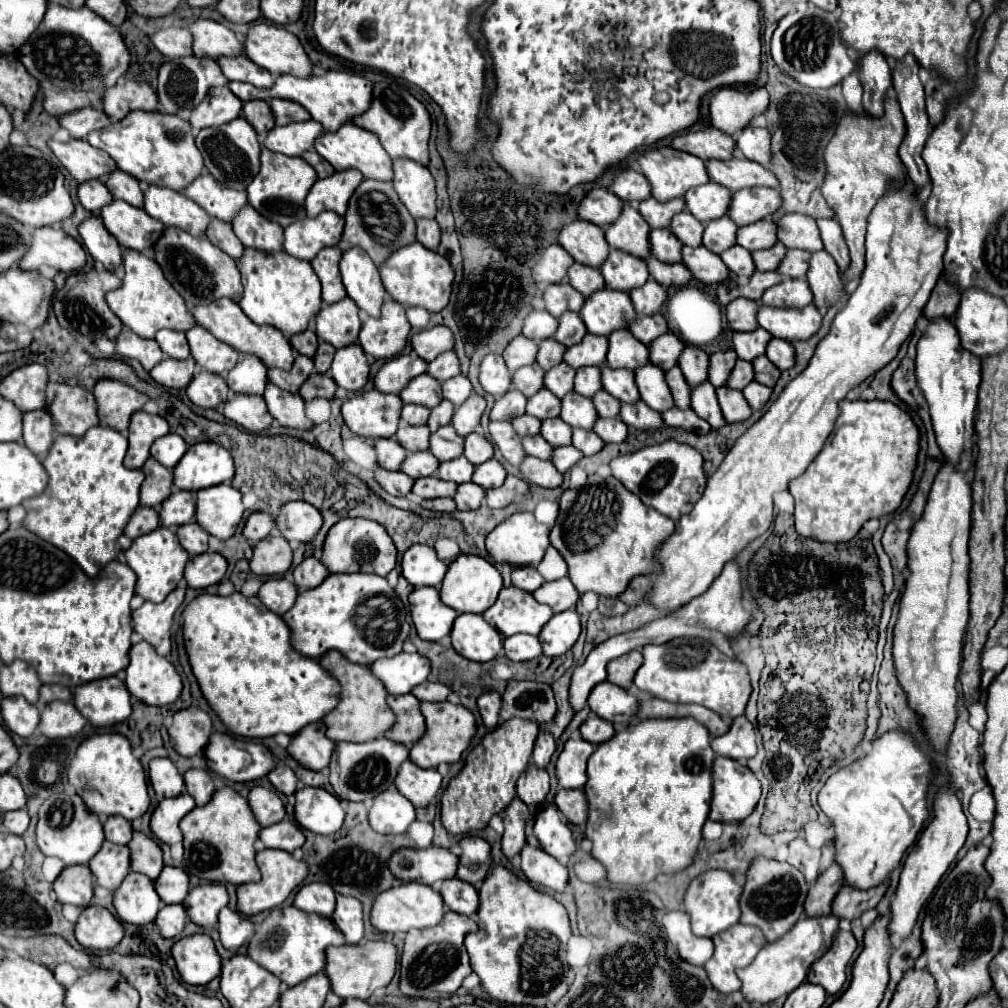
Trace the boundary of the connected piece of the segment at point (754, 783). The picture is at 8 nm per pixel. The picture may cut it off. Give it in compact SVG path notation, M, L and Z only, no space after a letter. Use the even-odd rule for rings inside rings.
M716 756L712 766L710 820L736 822L752 814L760 798L760 782L750 768L732 758Z

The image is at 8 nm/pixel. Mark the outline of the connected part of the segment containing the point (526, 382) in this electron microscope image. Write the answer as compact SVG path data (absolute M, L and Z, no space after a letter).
M538 364L524 366L514 372L512 382L514 382L514 388L518 388L522 394L530 398L532 394L536 394L536 390L544 388L544 370L540 370Z

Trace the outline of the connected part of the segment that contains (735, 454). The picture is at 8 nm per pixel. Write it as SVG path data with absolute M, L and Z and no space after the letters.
M908 178L902 186L890 184L890 190L876 202L874 210L868 216L866 268L860 276L858 288L850 294L846 306L836 314L830 332L820 340L808 368L802 374L798 374L782 390L778 400L772 402L768 412L736 440L724 462L708 478L702 498L696 502L690 514L682 516L680 532L672 534L660 546L658 560L664 568L658 574L658 580L654 582L646 600L650 600L656 608L662 610L674 610L688 604L692 598L708 590L708 586L714 582L714 578L720 574L728 560L732 560L746 544L750 544L770 528L774 520L772 496L776 492L786 490L788 482L800 476L822 450L840 414L838 402L844 400L846 394L858 384L862 384L868 376L884 368L898 354L900 344L912 334L916 320L922 316L922 310L942 274L944 246L944 230L928 226L928 218L924 218L920 190L910 186Z

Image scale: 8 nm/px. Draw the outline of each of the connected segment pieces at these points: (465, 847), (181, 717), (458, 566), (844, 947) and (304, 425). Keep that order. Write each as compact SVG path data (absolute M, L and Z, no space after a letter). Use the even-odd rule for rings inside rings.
M464 836L458 844L462 848L462 854L456 876L464 882L470 882L474 888L480 888L482 880L492 868L490 844L478 836Z
M196 706L176 712L172 726L168 728L168 734L174 740L174 750L184 758L190 758L204 750L210 732L212 732L210 716Z
M460 554L446 570L446 576L444 576L444 582L440 588L440 600L448 608L456 610L458 614L464 614L464 612L482 614L496 602L500 590L502 590L502 576L488 560L484 560L480 556Z
M838 930L836 938L832 940L832 946L812 964L808 972L808 982L820 984L828 994L840 992L842 984L846 982L846 966L858 946L850 930Z
M272 384L266 386L264 400L268 404L268 412L286 428L294 430L312 430L314 422L304 412L304 400L298 394L284 392Z

